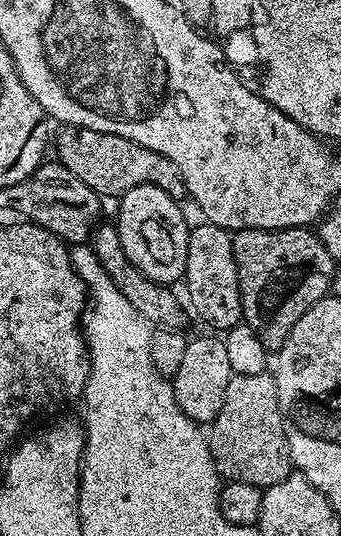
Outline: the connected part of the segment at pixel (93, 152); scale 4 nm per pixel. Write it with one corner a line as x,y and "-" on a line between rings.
67,125
61,126
59,130
60,132
57,135
55,132
54,135
55,158
66,169
70,169
70,173
74,173
74,177
78,177
78,181
90,185
90,189
94,189
97,195
119,197
138,185
154,185
160,187
162,193
166,193
171,199
180,201
185,198
182,173
178,169
178,165
174,165
174,161
170,161
170,157
162,157
162,153
154,153
154,149
146,149
146,145
138,145
134,141
130,141
126,137
118,137
114,133
98,133
94,129

